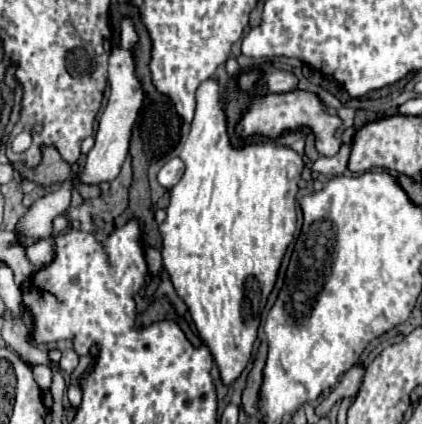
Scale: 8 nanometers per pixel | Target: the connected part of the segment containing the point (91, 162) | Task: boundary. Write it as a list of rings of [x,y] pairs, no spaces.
[[[116,45],[110,53],[110,65],[108,65],[108,81],[110,81],[110,99],[108,105],[100,117],[100,127],[96,133],[96,145],[92,147],[92,151],[86,157],[86,167],[84,173],[78,175],[78,179],[82,183],[88,185],[98,185],[102,181],[110,181],[118,175],[126,155],[128,155],[128,143],[130,143],[130,135],[132,135],[132,127],[136,123],[138,111],[142,107],[144,101],[144,91],[142,85],[136,77],[136,61],[134,61],[134,53],[128,49],[122,49],[120,45]]]

